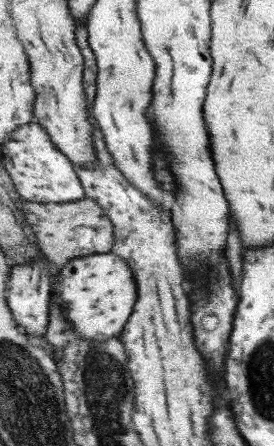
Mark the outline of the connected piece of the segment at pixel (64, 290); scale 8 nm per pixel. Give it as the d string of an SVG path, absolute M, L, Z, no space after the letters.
M107 254L81 256L70 260L59 274L59 303L63 317L87 341L120 338L138 303L139 289L135 273L123 257Z

